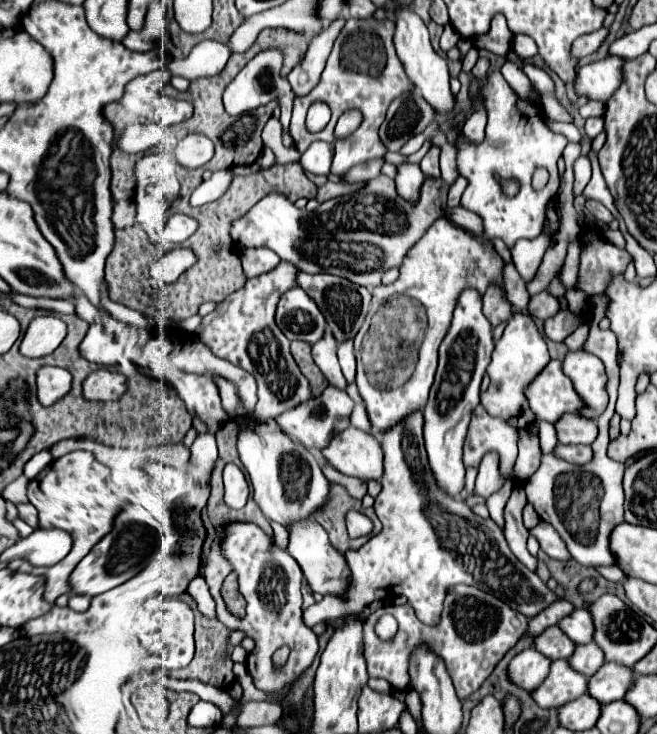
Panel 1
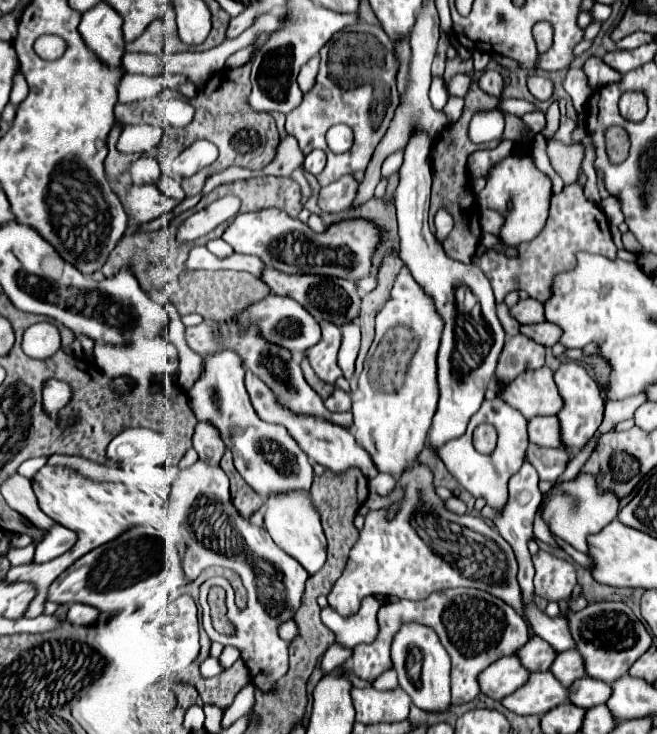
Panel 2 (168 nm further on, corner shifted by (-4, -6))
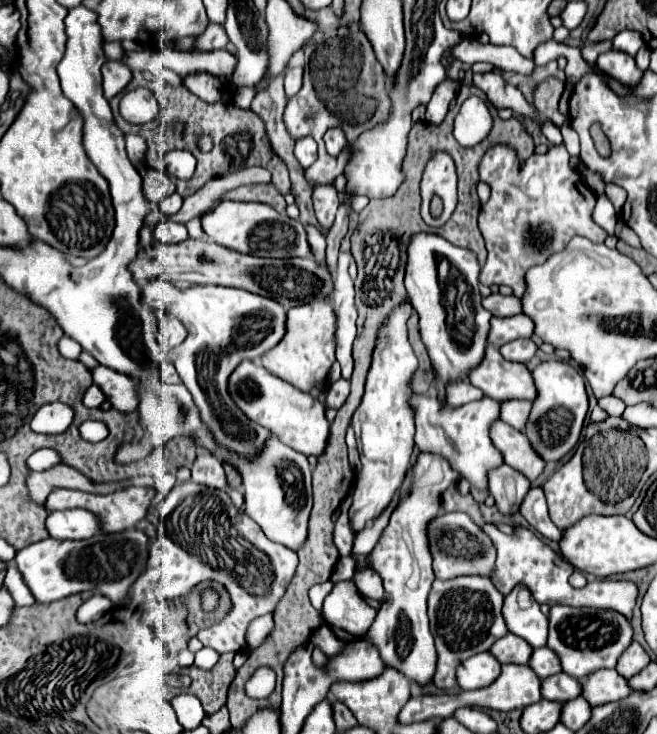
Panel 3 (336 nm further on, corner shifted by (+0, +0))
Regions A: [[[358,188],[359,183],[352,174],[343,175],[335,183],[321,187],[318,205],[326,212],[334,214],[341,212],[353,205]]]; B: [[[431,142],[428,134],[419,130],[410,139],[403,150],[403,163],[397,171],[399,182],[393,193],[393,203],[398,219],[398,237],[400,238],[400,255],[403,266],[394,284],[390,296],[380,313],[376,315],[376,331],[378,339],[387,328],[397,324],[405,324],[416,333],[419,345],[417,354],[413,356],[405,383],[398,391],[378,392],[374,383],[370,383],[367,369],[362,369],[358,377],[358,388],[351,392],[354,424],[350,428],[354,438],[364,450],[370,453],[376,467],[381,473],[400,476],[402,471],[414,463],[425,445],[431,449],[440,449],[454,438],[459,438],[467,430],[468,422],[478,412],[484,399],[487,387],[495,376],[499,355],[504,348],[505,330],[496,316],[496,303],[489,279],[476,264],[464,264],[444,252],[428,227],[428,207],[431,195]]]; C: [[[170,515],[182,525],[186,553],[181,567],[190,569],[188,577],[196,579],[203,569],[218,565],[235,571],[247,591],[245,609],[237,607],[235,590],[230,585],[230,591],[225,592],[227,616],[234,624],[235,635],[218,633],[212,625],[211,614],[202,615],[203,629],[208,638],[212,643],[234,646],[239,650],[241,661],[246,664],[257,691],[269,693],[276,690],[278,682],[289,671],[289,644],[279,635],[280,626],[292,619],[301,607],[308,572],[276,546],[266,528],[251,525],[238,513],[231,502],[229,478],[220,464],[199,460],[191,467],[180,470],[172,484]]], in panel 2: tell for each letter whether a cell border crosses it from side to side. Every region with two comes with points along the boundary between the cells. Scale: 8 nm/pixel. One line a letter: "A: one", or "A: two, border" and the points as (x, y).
A: one
B: two, border (403, 264), (433, 299), (444, 323), (436, 355), (438, 399), (426, 433), (427, 444)
C: one

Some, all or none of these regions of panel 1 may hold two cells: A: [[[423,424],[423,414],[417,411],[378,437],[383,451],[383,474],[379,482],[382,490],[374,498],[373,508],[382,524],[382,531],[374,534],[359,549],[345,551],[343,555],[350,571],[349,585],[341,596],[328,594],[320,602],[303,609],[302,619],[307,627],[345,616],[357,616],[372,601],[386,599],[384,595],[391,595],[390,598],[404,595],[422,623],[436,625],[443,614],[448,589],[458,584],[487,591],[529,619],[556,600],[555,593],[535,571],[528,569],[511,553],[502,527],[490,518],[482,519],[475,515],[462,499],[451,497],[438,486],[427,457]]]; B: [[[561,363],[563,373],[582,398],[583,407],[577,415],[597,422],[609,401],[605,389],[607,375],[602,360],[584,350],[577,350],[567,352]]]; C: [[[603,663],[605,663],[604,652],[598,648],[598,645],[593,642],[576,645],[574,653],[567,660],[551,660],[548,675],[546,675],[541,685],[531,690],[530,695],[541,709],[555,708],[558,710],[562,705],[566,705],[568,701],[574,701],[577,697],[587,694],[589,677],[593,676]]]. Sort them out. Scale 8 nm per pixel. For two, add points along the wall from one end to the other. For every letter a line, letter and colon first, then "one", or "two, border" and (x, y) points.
A: one
B: one
C: two, border (567, 659), (571, 666), (588, 678)

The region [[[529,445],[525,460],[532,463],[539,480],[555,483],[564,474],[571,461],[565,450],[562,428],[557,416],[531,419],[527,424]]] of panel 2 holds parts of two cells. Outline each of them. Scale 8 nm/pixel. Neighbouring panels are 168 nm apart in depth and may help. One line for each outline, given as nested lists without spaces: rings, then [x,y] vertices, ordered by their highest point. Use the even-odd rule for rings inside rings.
[[[557,416],[531,419],[527,424],[529,443],[555,449],[565,448],[562,428]]]
[[[529,443],[526,448],[525,460],[532,463],[538,472],[539,480],[555,483],[564,474],[571,461],[570,453],[562,449],[539,447]]]

